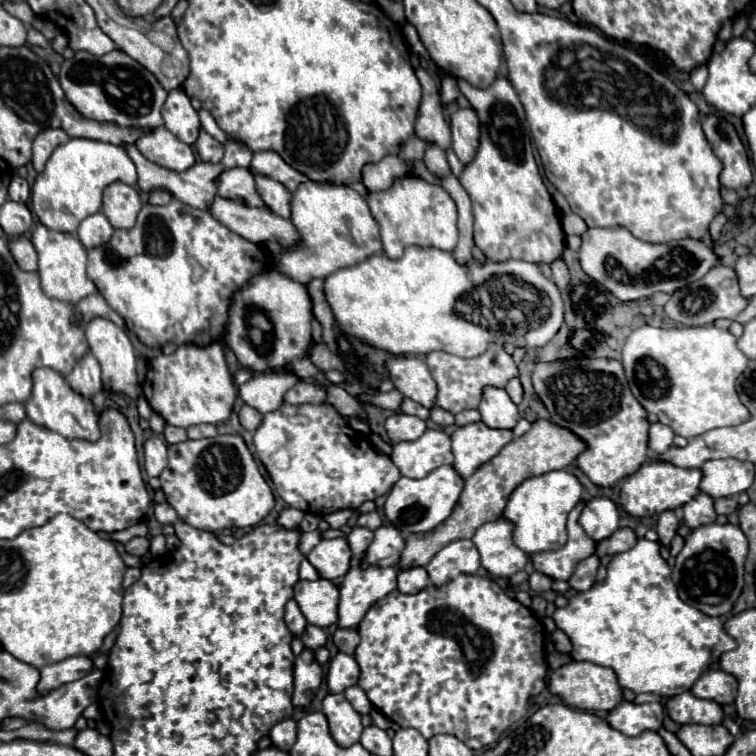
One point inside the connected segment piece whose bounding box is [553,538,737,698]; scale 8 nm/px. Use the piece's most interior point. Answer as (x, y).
(635, 623)

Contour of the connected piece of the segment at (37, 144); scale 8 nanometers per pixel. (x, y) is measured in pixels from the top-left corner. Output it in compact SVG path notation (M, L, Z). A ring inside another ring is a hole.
M47 128L37 134L37 138L33 142L33 166L37 172L41 172L41 168L45 168L45 162L49 160L53 148L57 148L59 144L65 144L65 140L69 140L69 136L57 128Z

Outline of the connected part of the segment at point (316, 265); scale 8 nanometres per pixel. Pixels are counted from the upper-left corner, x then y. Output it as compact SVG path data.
M323 182L301 184L291 200L291 222L299 230L301 246L299 250L283 252L277 270L301 284L307 284L311 278L331 276L337 268L359 264L381 252L377 220L373 220L367 200L349 186Z

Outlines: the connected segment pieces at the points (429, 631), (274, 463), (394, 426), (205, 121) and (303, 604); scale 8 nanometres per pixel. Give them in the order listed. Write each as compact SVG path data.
M477 574L457 576L449 584L443 584L443 586L429 584L427 588L423 588L421 592L417 592L413 596L405 596L403 592L393 590L389 596L377 600L377 604L373 604L367 610L367 614L359 622L357 632L361 636L361 642L359 642L357 650L355 650L355 660L357 660L359 668L361 668L359 686L369 696L371 704L377 710L381 710L389 720L393 720L401 728L419 730L423 734L423 738L427 738L427 740L431 736L435 736L435 734L453 734L461 742L465 742L471 750L481 750L481 748L493 746L511 724L525 718L525 714L533 706L535 698L547 688L545 678L547 678L547 672L549 672L549 664L545 660L545 648L543 648L545 646L545 628L543 628L543 624L531 614L529 608L519 604L515 598L509 598L503 592L503 588L491 578L483 578L483 576L477 576Z
M283 404L279 410L263 416L261 426L253 434L253 444L259 460L267 468L279 496L293 508L303 512L325 516L343 508L359 508L367 500L375 500L389 492L389 488L401 478L401 472L389 456L381 456L373 450L371 442L351 430L341 414L331 404Z
M401 412L387 418L385 428L387 428L387 436L391 438L393 444L403 442L403 440L417 440L427 430L427 426L421 418L407 416L407 414L401 414Z
M201 108L199 110L199 118L201 118L201 126L203 126L203 130L205 132L209 132L215 140L219 140L219 142L227 142L227 136L225 136L225 132L221 132L221 128L215 124L215 120L213 120L213 116L209 116L209 112L205 110L205 108Z
M299 580L293 596L307 618L309 624L327 628L337 624L337 604L339 604L339 588L333 580Z

